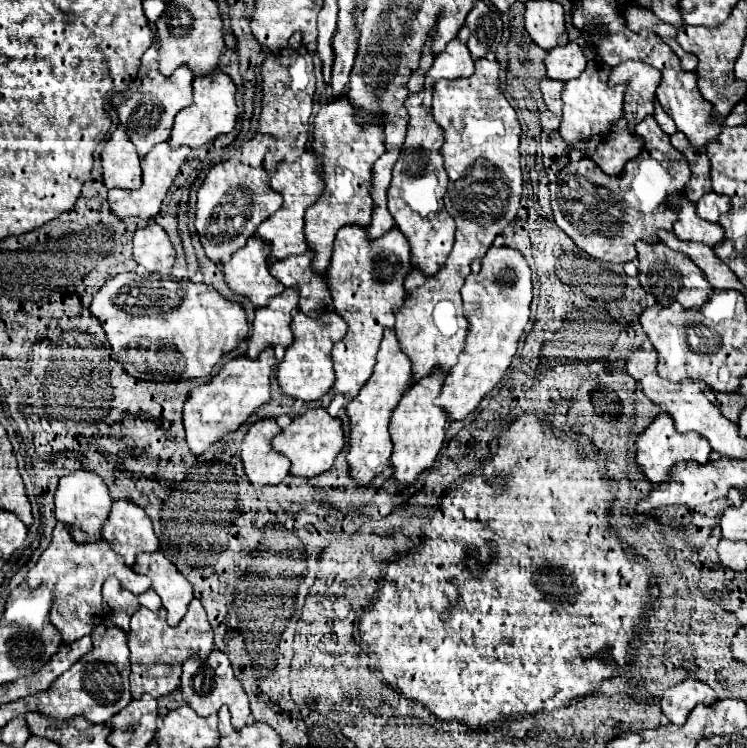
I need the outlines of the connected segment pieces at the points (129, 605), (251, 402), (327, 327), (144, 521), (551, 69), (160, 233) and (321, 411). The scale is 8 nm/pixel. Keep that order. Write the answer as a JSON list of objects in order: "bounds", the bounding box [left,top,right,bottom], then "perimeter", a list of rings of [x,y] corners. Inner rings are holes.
[{"bounds":[102,576,136,636],"perimeter":[[[114,576],[104,582],[102,588],[102,604],[104,604],[104,616],[110,618],[122,632],[128,636],[128,624],[132,614],[136,612],[136,596],[120,586],[120,580]]]},{"bounds":[184,350,276,454],"perimeter":[[[266,350],[260,358],[250,360],[246,356],[226,362],[220,372],[204,386],[196,386],[188,400],[184,402],[184,430],[186,442],[192,454],[206,452],[214,442],[222,440],[226,434],[238,430],[250,414],[254,414],[262,404],[270,400],[270,372],[276,362],[270,356],[272,350]],[[268,352],[268,354],[266,354]]]},{"bounds":[276,310,348,402],"perimeter":[[[294,310],[294,316],[292,316],[294,342],[286,348],[284,362],[278,364],[276,380],[280,384],[280,390],[294,400],[302,400],[302,402],[320,400],[334,384],[332,346],[346,336],[346,330],[348,330],[348,324],[336,312],[326,312],[324,316],[310,318]]]},{"bounds":[102,500,160,554],"perimeter":[[[128,500],[114,502],[112,512],[104,522],[102,538],[116,554],[156,552],[160,546],[146,512]]]},{"bounds":[544,38,586,82],"perimeter":[[[576,38],[574,42],[568,42],[566,46],[552,48],[544,58],[546,76],[560,82],[578,78],[586,68],[586,56],[582,52],[584,46],[586,46],[586,40]]]},{"bounds":[134,224,174,272],"perimeter":[[[148,224],[134,234],[134,260],[148,272],[170,270],[174,258],[170,238],[158,224]]]},{"bounds":[272,408,344,478],"perimeter":[[[308,408],[302,416],[294,418],[282,432],[272,440],[272,448],[290,460],[290,474],[300,478],[314,478],[332,468],[334,458],[344,448],[342,422],[332,418],[326,408]]]}]

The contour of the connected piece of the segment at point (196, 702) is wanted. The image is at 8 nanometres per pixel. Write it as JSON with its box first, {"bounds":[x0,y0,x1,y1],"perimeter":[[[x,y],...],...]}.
{"bounds":[182,650,250,730],"perimeter":[[[212,650],[212,654],[208,656],[206,662],[200,660],[186,660],[184,668],[182,668],[182,694],[188,706],[194,708],[194,712],[198,716],[210,716],[216,714],[222,706],[230,708],[232,714],[232,726],[236,730],[244,728],[250,722],[250,704],[248,704],[248,696],[244,692],[244,688],[240,686],[240,682],[234,678],[230,660],[224,652],[220,650]]]}

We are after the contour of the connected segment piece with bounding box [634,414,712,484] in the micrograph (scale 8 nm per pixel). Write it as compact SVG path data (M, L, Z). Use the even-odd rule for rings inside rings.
M658 414L654 418L654 422L636 436L636 464L642 468L644 476L654 482L654 484L660 484L664 480L670 478L670 468L674 464L680 464L680 462L698 462L698 464L704 464L704 460L708 460L708 454L712 452L712 448L708 446L708 442L698 436L698 434L678 434L674 424L672 424L672 418L668 418L668 414Z

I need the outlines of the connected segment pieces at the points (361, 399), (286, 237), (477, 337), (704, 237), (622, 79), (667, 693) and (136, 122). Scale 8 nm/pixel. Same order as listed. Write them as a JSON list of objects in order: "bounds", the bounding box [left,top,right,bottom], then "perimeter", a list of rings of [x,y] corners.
[{"bounds":[346,330,412,486],"perimeter":[[[386,330],[372,378],[364,384],[360,394],[346,406],[346,414],[350,420],[350,448],[348,448],[348,466],[350,466],[350,478],[356,486],[370,486],[376,476],[380,476],[388,464],[388,458],[392,454],[392,440],[388,434],[388,422],[392,416],[392,408],[400,402],[400,396],[408,390],[412,370],[410,370],[410,358],[400,352],[398,340],[394,336],[394,330]]]},{"bounds":[256,150,324,260],"perimeter":[[[306,150],[300,158],[294,162],[282,162],[274,176],[270,178],[270,188],[278,194],[282,194],[284,202],[274,216],[264,220],[260,228],[256,230],[256,236],[270,244],[270,258],[282,260],[290,254],[304,254],[308,250],[308,244],[304,240],[304,212],[310,204],[314,204],[320,198],[320,192],[324,192],[324,180],[318,176],[318,156],[312,150]]]},{"bounds":[438,246,530,422],"perimeter":[[[492,246],[482,258],[480,272],[466,278],[466,284],[462,286],[464,316],[470,324],[466,348],[458,356],[456,366],[448,372],[438,398],[438,406],[444,408],[452,422],[464,420],[470,412],[474,412],[480,400],[504,378],[510,360],[516,354],[518,340],[530,320],[530,274],[526,258],[518,250]]]},{"bounds":[672,196,724,246],"perimeter":[[[684,196],[684,200],[672,200],[676,208],[680,208],[680,216],[676,216],[674,224],[674,234],[680,240],[692,240],[692,242],[702,242],[706,246],[714,246],[722,242],[724,238],[724,228],[720,224],[706,222],[696,216],[694,204]]]},{"bounds":[610,60,660,126],"perimeter":[[[626,60],[612,68],[610,84],[626,84],[626,96],[630,92],[634,94],[634,110],[624,108],[624,118],[630,126],[654,114],[654,98],[660,84],[660,72],[656,68],[640,60]]]},{"bounds":[660,676,718,726],"perimeter":[[[686,676],[680,684],[664,690],[664,694],[660,698],[660,706],[662,706],[664,716],[672,724],[682,726],[696,704],[708,704],[710,706],[716,700],[718,700],[718,696],[708,684],[700,682],[694,676]]]},{"bounds":[112,66,194,158],"perimeter":[[[180,66],[170,78],[164,78],[162,74],[152,74],[150,80],[152,80],[152,88],[146,92],[144,90],[130,92],[130,96],[120,98],[120,102],[118,102],[118,94],[112,98],[112,106],[118,112],[120,124],[126,128],[132,144],[136,144],[136,152],[140,158],[144,158],[152,150],[152,146],[166,142],[170,138],[172,122],[174,122],[176,114],[182,108],[186,108],[188,104],[192,104],[194,74],[190,72],[188,66]]]}]

